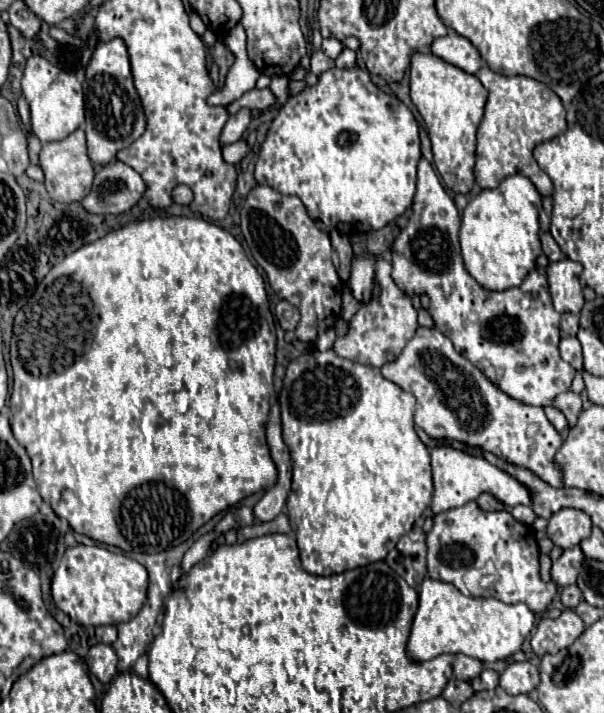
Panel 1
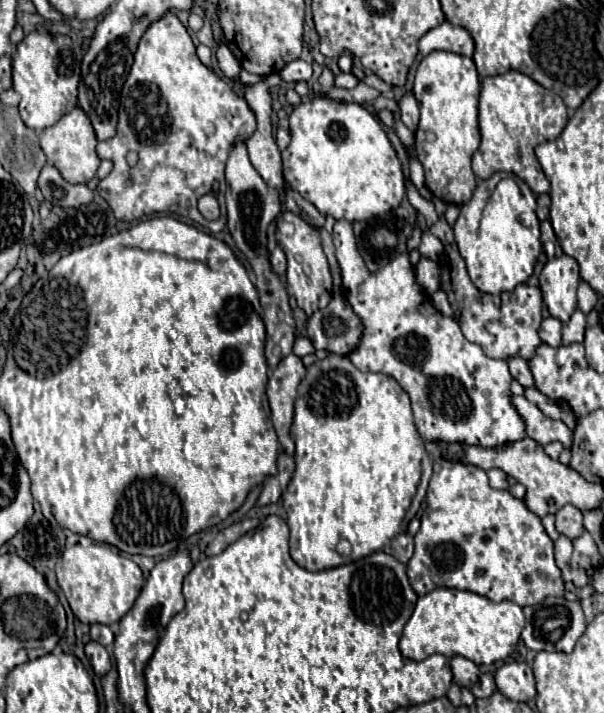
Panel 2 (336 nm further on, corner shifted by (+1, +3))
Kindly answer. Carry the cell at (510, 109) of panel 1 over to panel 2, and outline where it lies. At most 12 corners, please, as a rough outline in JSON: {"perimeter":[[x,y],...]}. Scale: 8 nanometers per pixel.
{"perimeter":[[485,77],[477,177],[519,175],[551,189],[535,159],[569,121],[531,77]]}

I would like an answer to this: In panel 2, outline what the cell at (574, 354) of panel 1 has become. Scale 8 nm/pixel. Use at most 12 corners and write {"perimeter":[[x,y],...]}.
{"perimeter":[[543,319],[539,337],[551,347],[561,347],[561,321]]}

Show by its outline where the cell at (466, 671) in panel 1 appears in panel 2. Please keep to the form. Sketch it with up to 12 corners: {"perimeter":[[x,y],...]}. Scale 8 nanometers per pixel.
{"perimeter":[[459,655],[451,659],[453,681],[473,687],[479,667]]}

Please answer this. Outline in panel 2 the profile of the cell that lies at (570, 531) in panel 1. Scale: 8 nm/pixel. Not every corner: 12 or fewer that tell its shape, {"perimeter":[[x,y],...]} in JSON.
{"perimeter":[[565,505],[555,513],[561,535],[577,539],[583,529],[583,513]]}

